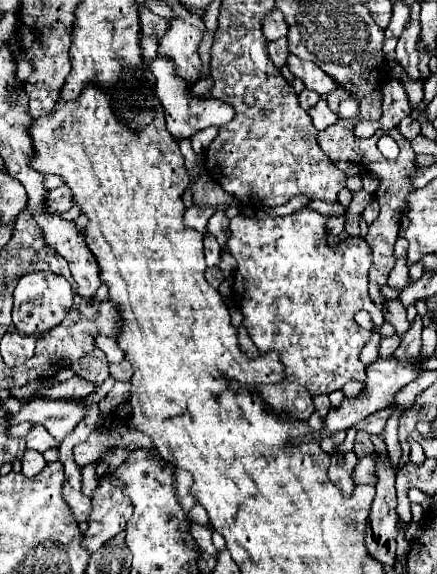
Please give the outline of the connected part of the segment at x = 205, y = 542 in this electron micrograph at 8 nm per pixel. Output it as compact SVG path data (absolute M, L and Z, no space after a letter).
M191 525L191 535L197 539L197 543L201 543L201 551L215 555L217 549L211 543L211 533L213 533L211 525Z

